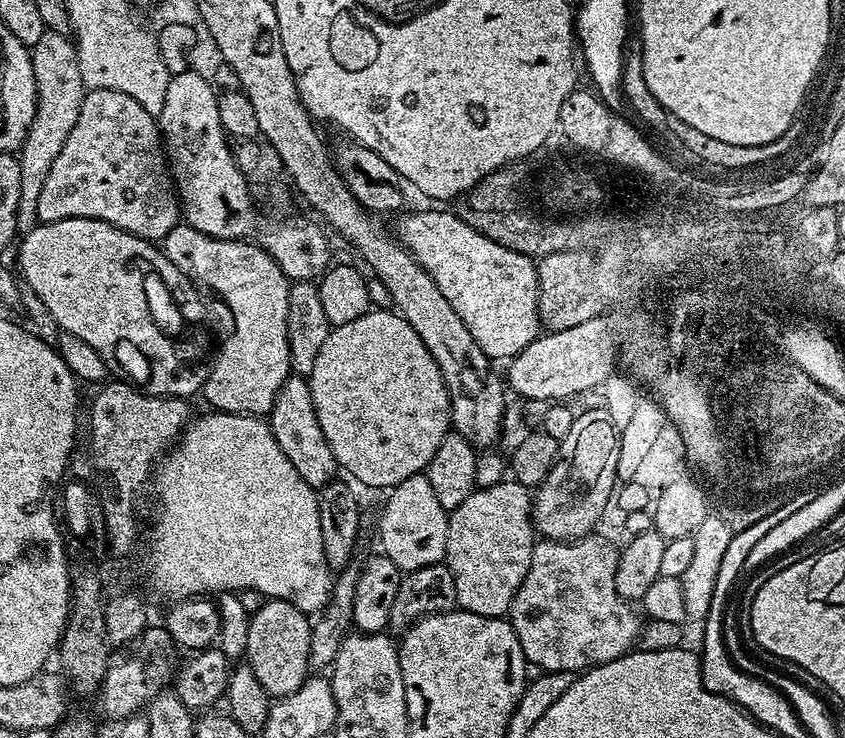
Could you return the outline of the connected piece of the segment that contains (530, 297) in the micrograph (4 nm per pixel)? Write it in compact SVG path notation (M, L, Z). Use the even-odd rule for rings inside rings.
M454 211L452 212L412 212L409 216L401 215L400 221L394 229L395 235L401 244L407 248L408 253L422 266L422 270L426 270L426 274L430 274L430 278L434 278L434 286L438 286L438 290L442 290L442 294L446 298L446 302L450 302L450 306L454 306L454 314L458 314L458 318L462 318L462 322L466 322L466 330L470 330L470 334L474 334L474 342L478 342L478 346L493 361L507 361L509 358L517 356L522 350L526 350L526 346L530 346L530 342L534 342L536 337L541 335L542 325L540 323L540 282L536 273L537 261L531 256L520 254L506 246L500 245L496 241L483 236L478 230L474 230L466 221L462 220Z

